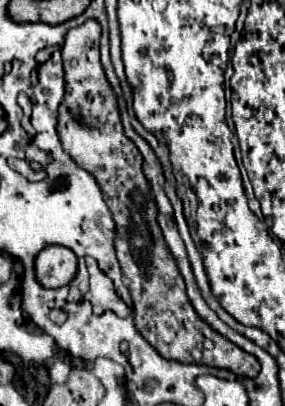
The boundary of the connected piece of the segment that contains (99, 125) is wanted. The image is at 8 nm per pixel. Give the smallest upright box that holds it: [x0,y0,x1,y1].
[57,20,261,378]

